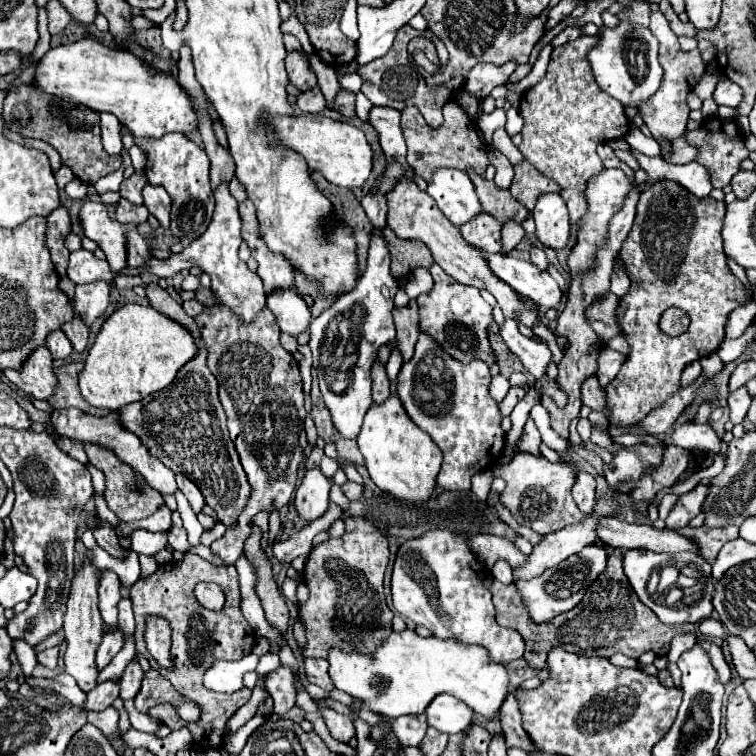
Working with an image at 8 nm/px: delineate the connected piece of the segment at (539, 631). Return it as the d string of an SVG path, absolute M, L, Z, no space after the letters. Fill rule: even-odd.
M615 549L609 555L607 569L601 577L589 585L581 603L577 603L571 611L557 615L553 621L535 623L529 615L525 605L521 605L519 593L513 583L503 585L501 581L493 581L491 587L493 605L497 609L497 623L519 631L525 639L525 661L531 669L545 669L547 651L551 647L563 647L565 651L583 655L583 657L611 657L615 653L623 653L627 657L639 659L645 651L655 651L657 655L667 655L669 643L675 633L689 631L689 623L681 625L663 625L649 607L645 607L635 591L631 589L621 563L621 551Z

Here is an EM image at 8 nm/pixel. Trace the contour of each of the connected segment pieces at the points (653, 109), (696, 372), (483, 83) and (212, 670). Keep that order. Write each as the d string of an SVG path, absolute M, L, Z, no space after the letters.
M651 11L651 21L649 21L649 29L653 31L653 35L659 39L659 47L661 47L661 67L663 67L663 81L657 89L657 93L653 97L649 97L649 101L645 105L641 105L639 115L643 117L645 125L649 127L651 135L655 139L665 137L669 141L681 137L687 129L687 117L689 117L689 107L685 103L687 93L695 87L695 83L699 81L699 77L705 71L705 63L701 59L699 51L683 51L679 47L677 35L669 29L669 23L665 19L665 15L661 11Z
M699 361L689 363L689 365L683 369L683 373L681 373L681 387L693 385L693 381L697 381L699 375L701 375L701 365L699 365Z
M477 63L465 81L465 89L475 95L477 99L485 99L493 87L505 85L511 73L515 71L515 63L507 63L503 67L497 67L493 63Z
M249 653L239 661L215 661L206 671L203 684L209 690L232 694L243 689L243 675L257 667L259 657Z

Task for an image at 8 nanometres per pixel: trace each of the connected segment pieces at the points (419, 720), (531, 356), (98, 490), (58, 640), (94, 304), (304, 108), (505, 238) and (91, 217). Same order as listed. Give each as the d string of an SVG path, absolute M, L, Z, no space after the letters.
M425 713L417 715L417 717L399 717L395 723L393 723L393 729L397 733L397 739L401 741L401 745L409 747L419 747L425 733L427 733L427 717Z
M505 319L505 323L499 327L499 335L509 351L519 357L519 361L535 379L541 379L545 375L547 363L551 361L551 351L545 343L535 343L533 339L521 335L517 321L513 319Z
M87 463L85 467L89 467L91 481L93 481L93 489L95 489L95 495L103 495L103 493L105 493L105 477L103 477L103 473L101 473L97 467L93 467L91 463Z
M63 630L58 631L57 633L49 636L43 642L41 642L38 646L34 648L35 652L38 653L40 651L45 650L45 648L51 648L54 646L59 646L65 640Z
M99 281L99 283L89 283L89 285L77 285L73 307L87 327L91 327L93 321L105 313L107 305L109 305L109 285L107 283Z
M315 87L311 91L299 93L295 99L295 105L301 113L321 113L325 109L325 97L319 91L319 87Z
M515 225L515 227L511 227L511 229L503 229L503 231L501 231L501 241L503 241L501 253L511 253L523 237L525 237L525 231L523 231L519 225Z
M85 201L79 209L79 221L85 237L95 241L103 249L107 263L113 271L125 267L125 233L135 229L133 225L121 225L110 219L107 207L99 201Z

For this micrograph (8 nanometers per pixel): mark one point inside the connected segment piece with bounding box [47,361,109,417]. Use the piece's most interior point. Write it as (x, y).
(67, 394)

